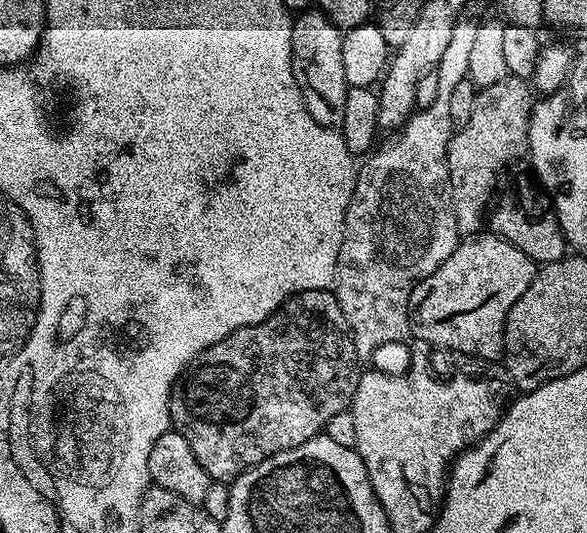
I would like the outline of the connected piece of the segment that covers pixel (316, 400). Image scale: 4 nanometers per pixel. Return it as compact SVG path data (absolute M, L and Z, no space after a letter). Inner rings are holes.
M331 290L303 291L297 295L291 295L284 306L278 308L269 319L262 320L249 327L238 329L234 333L225 335L222 341L210 345L201 355L195 356L192 362L187 364L183 375L177 379L172 386L170 397L170 417L172 418L171 430L177 431L194 449L194 457L198 457L198 465L206 469L206 473L217 483L231 484L233 479L246 473L254 465L274 457L274 453L282 453L286 449L294 449L306 441L310 441L315 435L321 434L324 427L338 413L349 410L352 405L352 398L358 389L358 381L362 374L361 356L356 353L356 346L352 340L352 333L348 329L348 322L342 313L340 303Z

